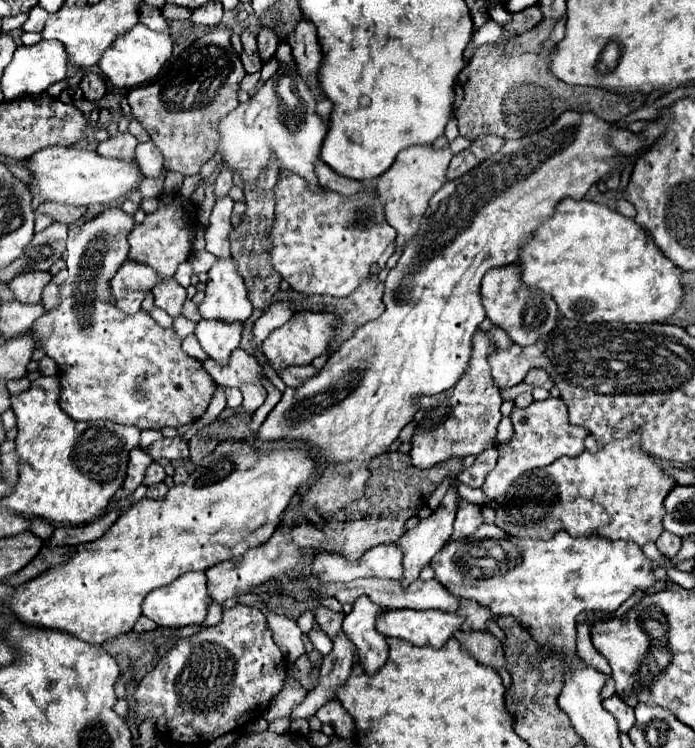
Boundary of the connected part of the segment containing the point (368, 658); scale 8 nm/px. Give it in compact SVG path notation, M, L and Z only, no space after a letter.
M358 598L342 624L344 634L354 642L358 650L358 664L368 674L376 674L388 660L386 638L374 628L374 618L380 610L382 608L370 598Z

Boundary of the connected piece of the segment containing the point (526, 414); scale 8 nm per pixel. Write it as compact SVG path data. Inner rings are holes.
M546 398L542 402L532 402L528 408L512 410L512 424L514 424L514 438L510 440L510 450L498 458L496 468L486 476L482 492L496 500L506 494L506 490L518 480L524 472L534 468L544 468L556 462L562 456L578 456L584 450L584 440L588 430L584 426L574 426L568 420L566 404L560 398Z

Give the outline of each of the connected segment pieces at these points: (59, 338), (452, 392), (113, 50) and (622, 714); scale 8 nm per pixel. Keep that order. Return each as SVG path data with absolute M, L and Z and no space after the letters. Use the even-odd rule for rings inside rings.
M108 208L94 220L70 228L66 248L70 276L60 286L60 304L54 310L44 312L34 322L32 334L40 340L46 354L58 364L58 378L62 384L60 408L72 420L112 420L140 430L160 430L164 426L178 428L196 422L206 412L218 384L214 384L198 358L192 358L182 350L182 340L174 328L158 326L144 310L130 316L116 308L110 290L110 276L114 276L128 258L130 246L126 236L132 228L132 216L120 208Z
M478 330L472 338L472 356L466 372L460 380L446 392L438 396L426 396L418 402L418 410L414 416L414 436L410 458L416 468L432 468L450 458L466 458L478 456L488 448L496 448L496 430L500 424L500 390L494 388L494 380L490 374L488 354L494 348L492 340L486 332Z
M138 24L132 28L132 32L126 32L126 34L118 36L118 40L114 40L114 44L100 58L98 68L116 88L134 88L144 82L150 82L158 76L158 72L162 70L166 60L172 56L172 48L174 48L174 42L172 42L170 34L154 32L154 30L146 28L144 24Z
M616 694L610 696L608 700L604 700L602 706L618 720L620 732L628 732L628 730L634 726L634 722L636 722L636 718L634 718L634 708L630 708L630 706L628 706L624 700L620 700Z

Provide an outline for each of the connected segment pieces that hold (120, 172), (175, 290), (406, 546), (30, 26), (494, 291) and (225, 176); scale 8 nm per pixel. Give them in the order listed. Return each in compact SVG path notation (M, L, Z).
M44 148L30 158L28 170L32 172L32 188L38 190L42 200L52 200L70 206L90 206L90 204L110 204L132 190L138 188L142 172L134 160L120 160L120 158L106 158L98 152L84 150L84 148Z
M162 280L152 288L154 294L154 304L162 310L166 310L172 318L182 314L182 302L186 300L186 290L174 280Z
M452 484L440 502L440 506L432 512L430 518L420 520L414 530L408 530L400 540L398 546L404 552L404 578L402 584L414 582L424 564L428 564L438 550L450 540L452 524L458 510L458 490Z
M34 6L34 8L30 10L30 16L28 16L28 20L24 22L22 30L28 30L28 32L40 32L40 30L44 28L46 18L48 18L48 12L44 12L42 8Z
M520 264L492 268L490 272L486 272L482 280L482 298L484 298L486 318L492 324L500 326L520 346L534 344L538 338L546 336L556 326L556 318L558 318L556 302L544 290L522 282Z
M222 168L222 172L220 172L218 178L216 178L216 188L214 188L216 198L224 198L224 196L228 196L230 188L234 186L234 178L232 178L232 176L234 176L234 174L232 174L228 168Z

